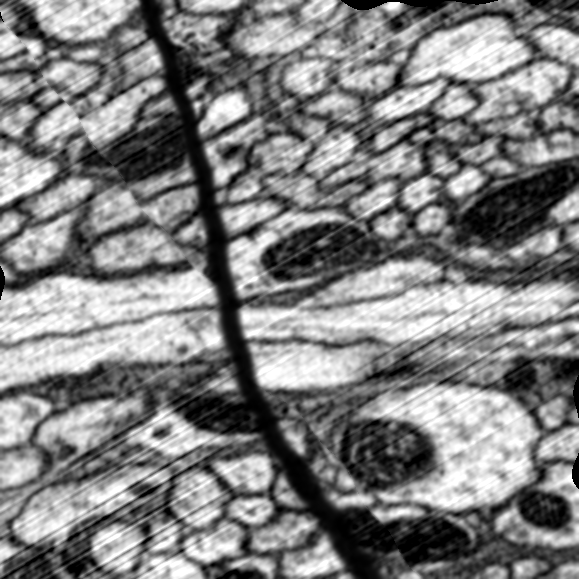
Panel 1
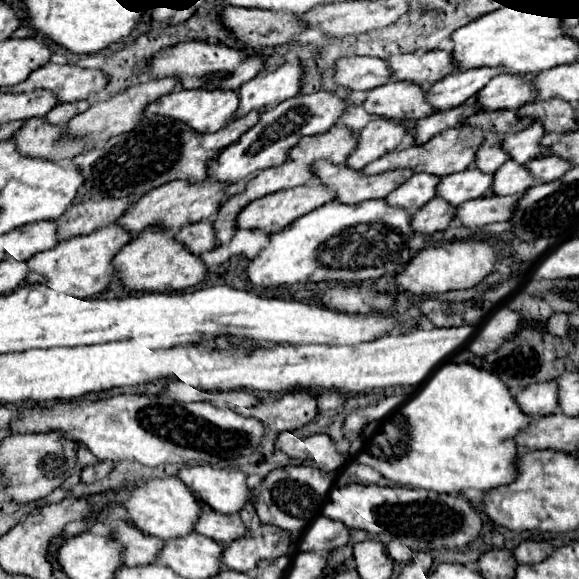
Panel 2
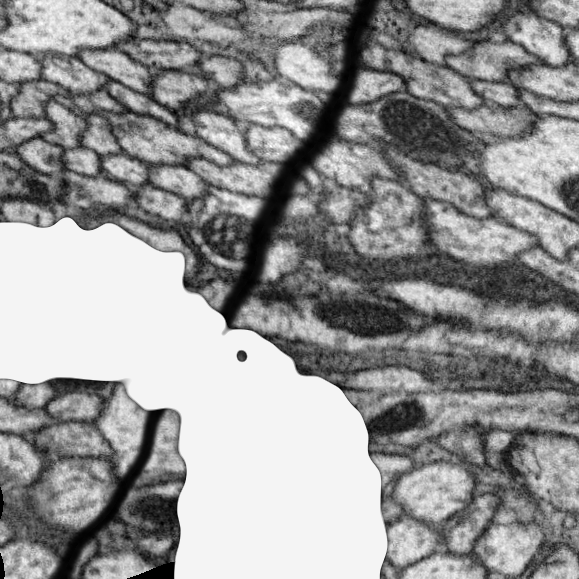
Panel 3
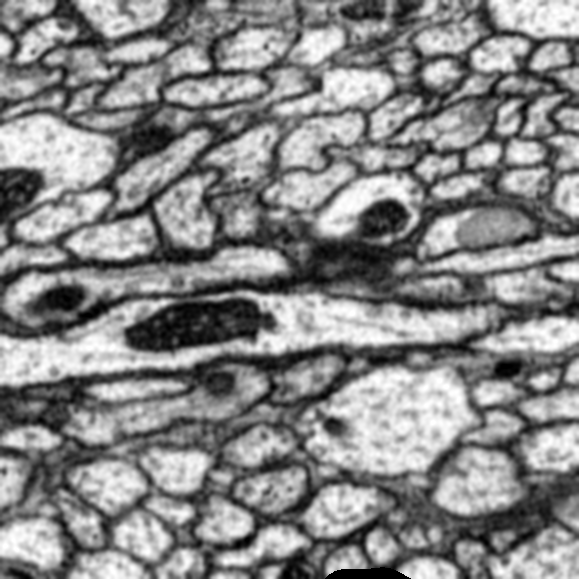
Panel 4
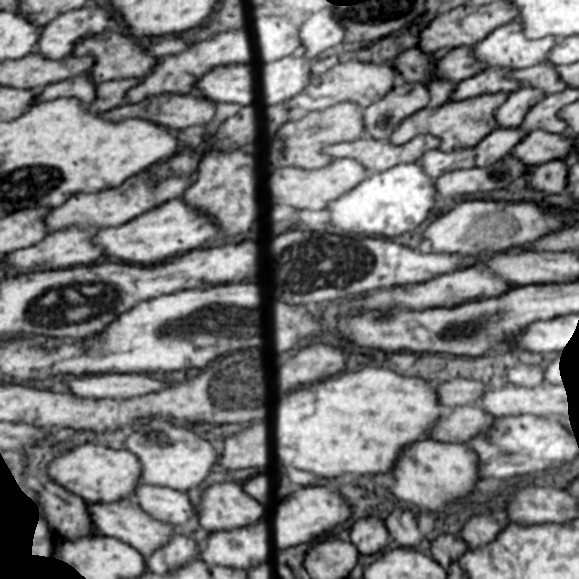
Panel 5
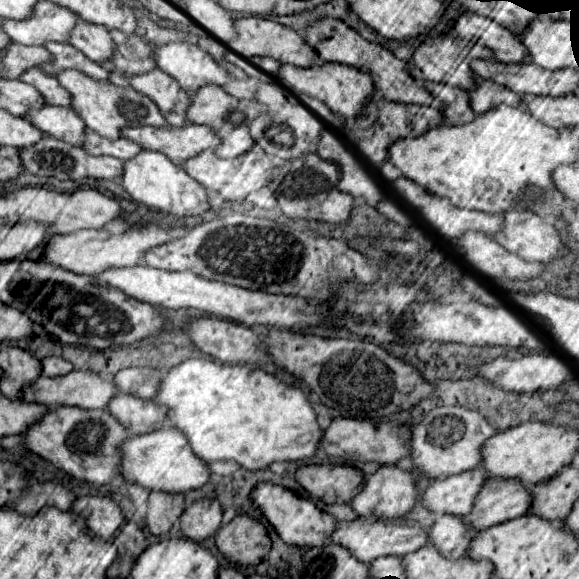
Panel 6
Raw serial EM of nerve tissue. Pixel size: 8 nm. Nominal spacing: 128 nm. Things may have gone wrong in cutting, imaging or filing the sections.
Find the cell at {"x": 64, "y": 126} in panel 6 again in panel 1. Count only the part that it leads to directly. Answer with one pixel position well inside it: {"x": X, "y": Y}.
{"x": 427, "y": 189}

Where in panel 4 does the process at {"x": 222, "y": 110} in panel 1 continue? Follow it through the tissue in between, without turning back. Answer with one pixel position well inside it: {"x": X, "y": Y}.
{"x": 314, "y": 46}

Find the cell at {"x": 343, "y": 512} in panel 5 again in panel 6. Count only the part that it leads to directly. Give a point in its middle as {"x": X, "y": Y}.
{"x": 299, "y": 523}

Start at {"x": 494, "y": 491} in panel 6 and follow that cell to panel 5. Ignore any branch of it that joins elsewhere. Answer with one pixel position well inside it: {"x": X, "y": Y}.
{"x": 121, "y": 520}

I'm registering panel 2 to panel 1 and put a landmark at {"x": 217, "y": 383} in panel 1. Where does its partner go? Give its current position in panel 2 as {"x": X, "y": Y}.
{"x": 201, "y": 403}

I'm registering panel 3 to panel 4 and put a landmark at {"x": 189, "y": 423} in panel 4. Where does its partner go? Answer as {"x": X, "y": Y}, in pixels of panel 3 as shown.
{"x": 380, "y": 418}

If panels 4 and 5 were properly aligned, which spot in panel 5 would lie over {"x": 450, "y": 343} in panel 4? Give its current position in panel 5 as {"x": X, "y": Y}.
{"x": 438, "y": 344}

